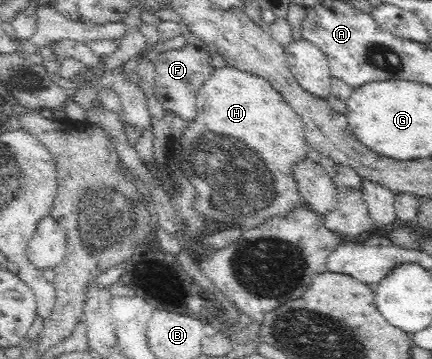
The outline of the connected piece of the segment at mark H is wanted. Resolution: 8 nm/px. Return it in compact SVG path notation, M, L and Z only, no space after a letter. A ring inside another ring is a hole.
M229 66L222 67L222 69L216 69L208 79L204 79L202 87L200 87L196 94L196 105L196 117L194 117L190 125L184 129L182 137L180 137L180 152L176 156L176 165L184 170L186 178L188 178L188 181L194 186L194 190L196 190L194 201L192 201L194 210L204 216L205 219L208 219L209 223L213 225L215 229L234 227L246 230L248 228L257 228L270 218L283 218L284 216L290 215L290 213L298 207L301 201L292 168L296 162L307 158L306 153L308 153L309 148L303 123L298 117L298 114L264 78Z

